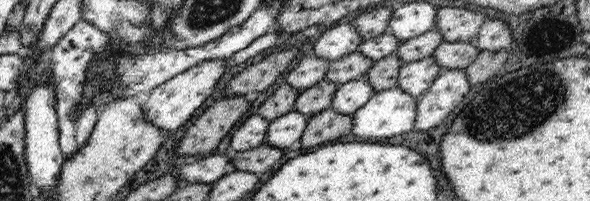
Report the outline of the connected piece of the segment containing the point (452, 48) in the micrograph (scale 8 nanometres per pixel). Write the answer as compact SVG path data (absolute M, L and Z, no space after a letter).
M442 41L432 55L442 70L464 70L476 60L480 52L481 50L474 46L474 42L449 43Z

